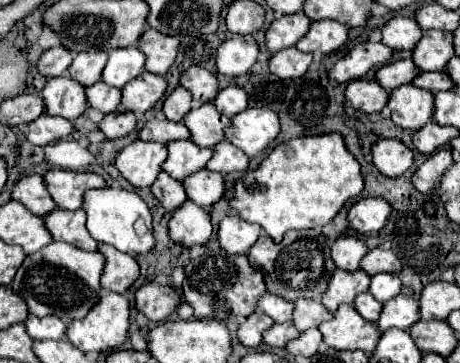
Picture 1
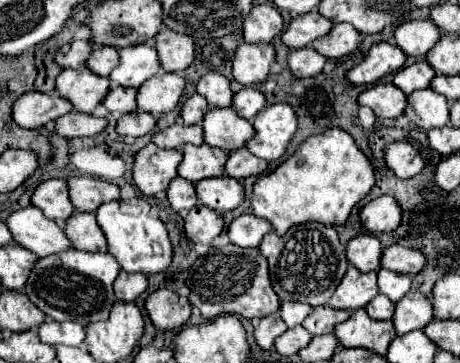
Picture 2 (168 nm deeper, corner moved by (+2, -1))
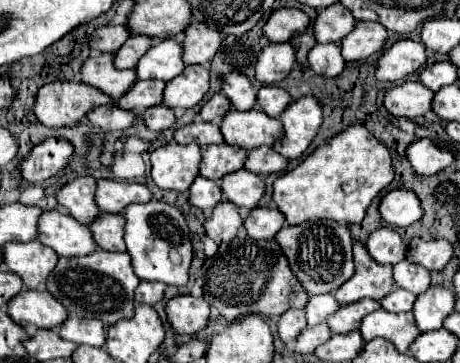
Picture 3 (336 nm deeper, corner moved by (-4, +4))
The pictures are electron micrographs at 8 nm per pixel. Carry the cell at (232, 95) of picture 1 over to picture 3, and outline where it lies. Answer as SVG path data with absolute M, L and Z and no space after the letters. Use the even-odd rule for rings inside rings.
M263 85L257 91L257 107L273 117L279 117L291 101L293 101L293 97L277 85Z

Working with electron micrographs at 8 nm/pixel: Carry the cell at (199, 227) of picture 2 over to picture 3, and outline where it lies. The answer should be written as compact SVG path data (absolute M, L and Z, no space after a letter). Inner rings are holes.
M221 201L213 209L213 215L205 221L205 231L207 231L207 237L211 237L215 243L223 243L223 241L235 239L241 225L243 225L243 219L235 203Z

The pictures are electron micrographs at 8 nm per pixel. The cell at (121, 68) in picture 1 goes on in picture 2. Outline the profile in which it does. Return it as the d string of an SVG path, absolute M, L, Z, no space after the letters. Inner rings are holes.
M139 44L121 48L121 60L117 68L109 74L113 86L133 86L139 88L145 80L161 72L161 64L157 60L157 52L151 44Z

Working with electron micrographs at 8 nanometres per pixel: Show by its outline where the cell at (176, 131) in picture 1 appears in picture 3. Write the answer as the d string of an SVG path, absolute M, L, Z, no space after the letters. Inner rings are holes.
M205 121L191 123L191 125L185 125L185 127L177 129L177 133L175 133L175 141L177 141L179 145L199 143L201 147L205 147L205 145L219 145L219 143L225 143L219 125L217 125L217 123L205 123Z

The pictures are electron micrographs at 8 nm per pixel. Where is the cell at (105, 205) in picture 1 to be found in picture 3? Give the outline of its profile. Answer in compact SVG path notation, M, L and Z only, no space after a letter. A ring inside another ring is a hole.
M157 199L149 203L133 203L125 209L125 243L133 259L135 275L143 281L161 281L173 287L183 287L189 281L189 267L193 259L191 233L179 209Z

